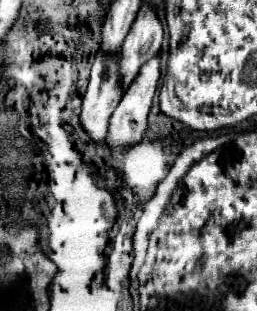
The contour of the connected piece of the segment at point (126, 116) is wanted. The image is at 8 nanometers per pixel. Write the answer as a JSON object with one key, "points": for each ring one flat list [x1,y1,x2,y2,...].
{"points":[[160,54,152,56,150,60,146,60,142,64,142,68,138,70,138,76,130,82,128,90,124,92,120,104,116,106,112,118,110,118,110,128,108,128,108,136,106,136,106,142,112,146,112,148,120,148,120,146,132,146,136,142,140,142,146,134,146,116,148,116,148,110,152,106,152,100,154,100,154,94,156,94,156,88,158,88,158,80,160,80]]}

